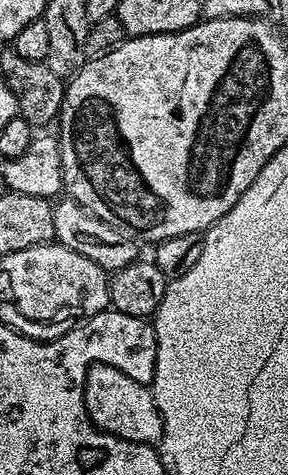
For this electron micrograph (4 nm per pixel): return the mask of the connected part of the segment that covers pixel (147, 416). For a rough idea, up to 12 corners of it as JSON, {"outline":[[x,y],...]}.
{"outline":[[108,363],[88,367],[96,428],[157,445],[164,424],[151,389]]}

